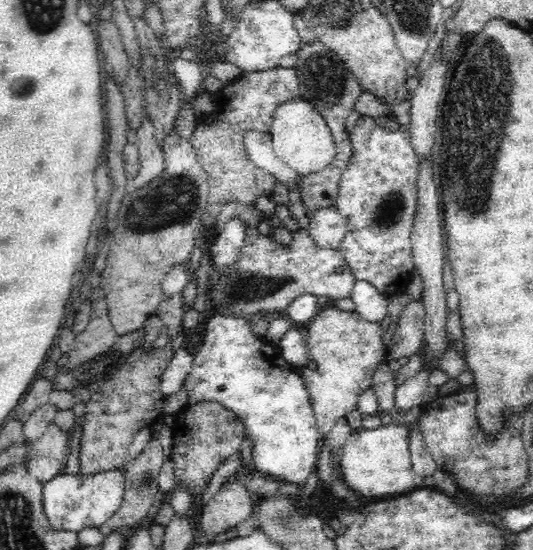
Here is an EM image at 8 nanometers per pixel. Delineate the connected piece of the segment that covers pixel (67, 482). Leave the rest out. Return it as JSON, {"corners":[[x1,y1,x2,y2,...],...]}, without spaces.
{"corners":[[105,469,95,471,93,475,59,475,51,483,43,485,43,509,51,525,59,531,79,533,87,527,101,527,107,523,121,507,125,493,125,471]]}

